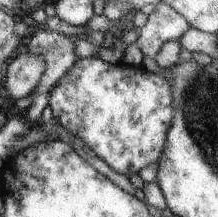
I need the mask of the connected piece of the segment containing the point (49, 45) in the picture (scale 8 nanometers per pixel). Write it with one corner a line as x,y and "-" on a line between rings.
40,28
30,36
28,44
25,45
26,52
40,57
46,65
45,73
32,92
32,102
23,112
32,126
41,125
40,116
44,108
49,105
51,90
76,62
78,57
74,53
74,43
78,38

